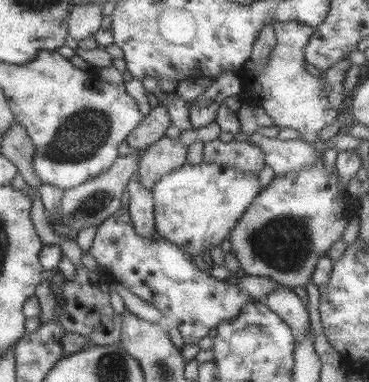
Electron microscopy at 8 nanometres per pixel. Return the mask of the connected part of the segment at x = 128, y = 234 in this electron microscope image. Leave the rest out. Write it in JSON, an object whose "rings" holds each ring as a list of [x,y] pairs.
{"rings":[[[127,207],[97,226],[87,253],[105,269],[111,280],[152,304],[175,324],[187,345],[199,346],[213,328],[239,316],[249,301],[257,301],[257,298],[242,292],[233,278],[217,280],[203,272],[188,252],[166,240],[157,230],[154,231],[154,240],[140,236]]]}

